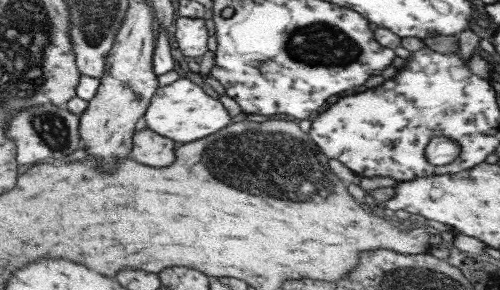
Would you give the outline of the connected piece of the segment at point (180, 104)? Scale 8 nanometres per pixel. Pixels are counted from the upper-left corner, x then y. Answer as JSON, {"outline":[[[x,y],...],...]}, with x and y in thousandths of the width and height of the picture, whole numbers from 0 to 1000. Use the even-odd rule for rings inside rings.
{"outline":[[[356,269],[342,290],[310,310],[280,431],[314,466],[368,497],[438,452],[460,428],[462,407],[436,341],[410,324],[398,297],[374,269]]]}

